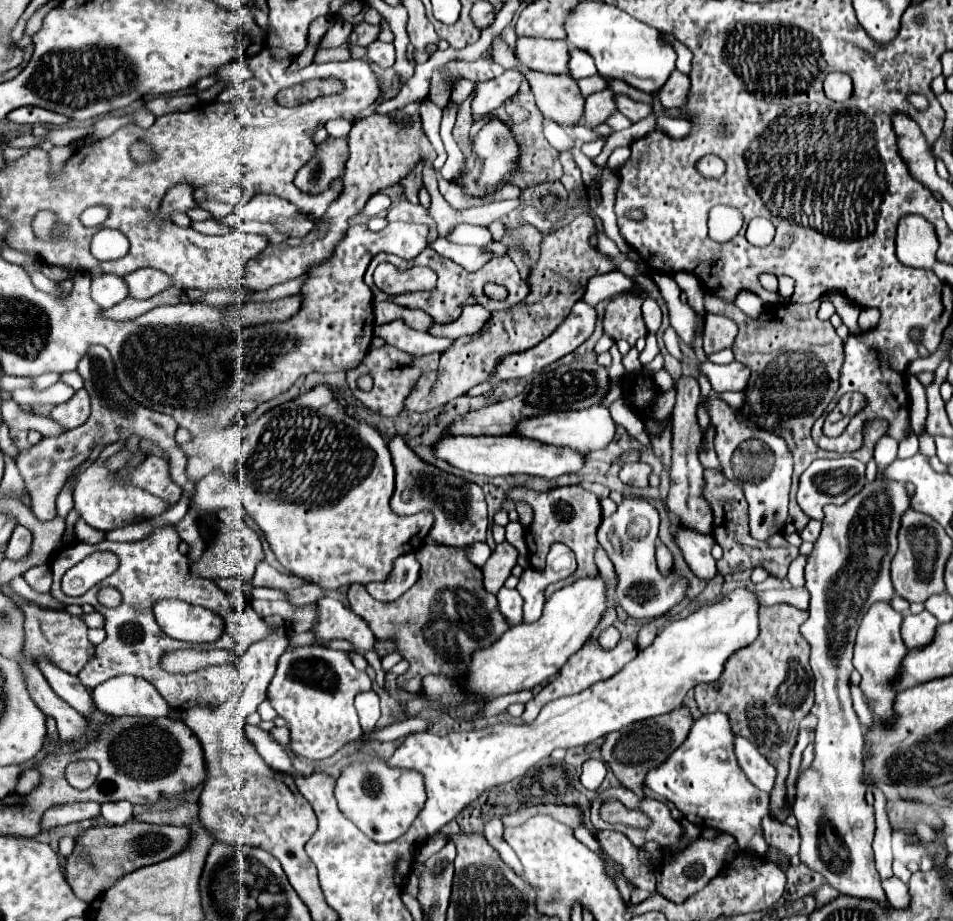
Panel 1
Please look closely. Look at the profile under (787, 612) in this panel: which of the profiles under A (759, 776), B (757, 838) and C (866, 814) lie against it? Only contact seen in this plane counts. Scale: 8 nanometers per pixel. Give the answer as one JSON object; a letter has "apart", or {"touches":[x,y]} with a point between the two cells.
{"A":{"touches":[761,755]},"B":{"touches":[726,716]},"C":{"touches":[808,659]}}

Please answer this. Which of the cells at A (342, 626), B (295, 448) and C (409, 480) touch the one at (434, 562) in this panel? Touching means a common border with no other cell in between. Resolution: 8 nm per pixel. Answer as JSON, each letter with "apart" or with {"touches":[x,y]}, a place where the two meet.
{"A":{"touches":[365,621]},"B":{"touches":[357,583]},"C":{"touches":[462,545]}}

